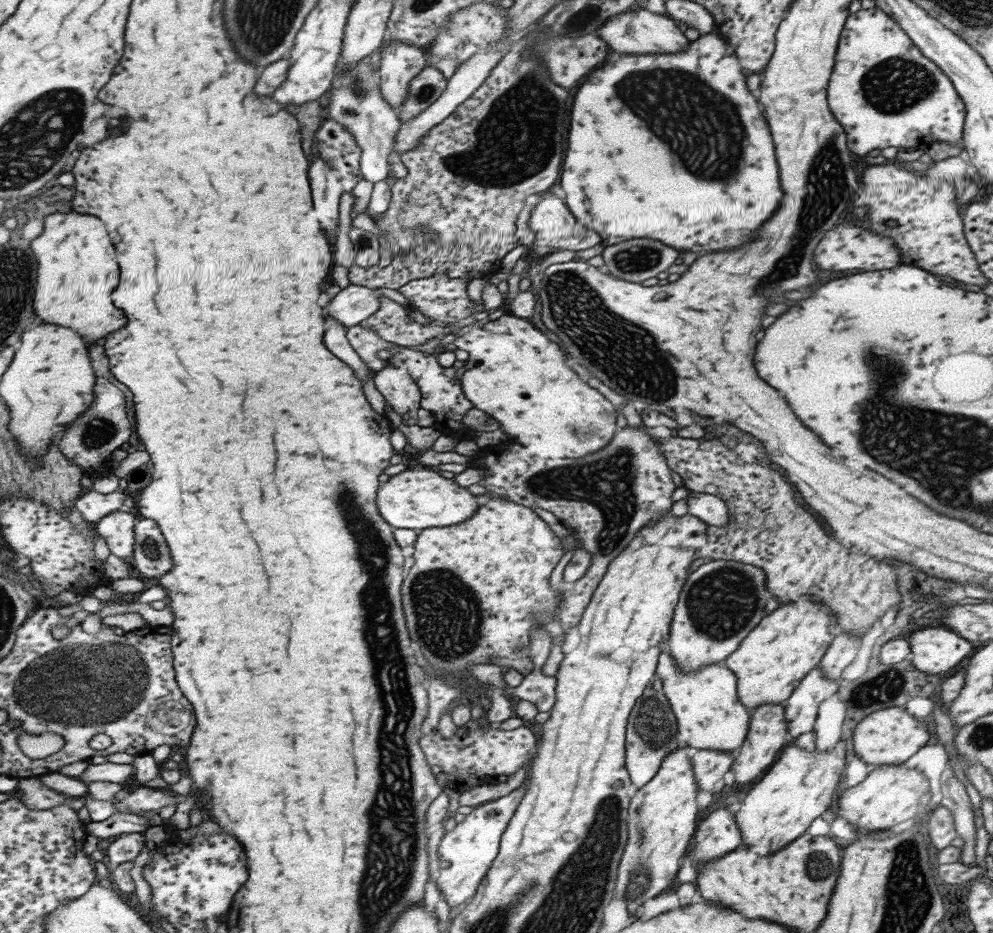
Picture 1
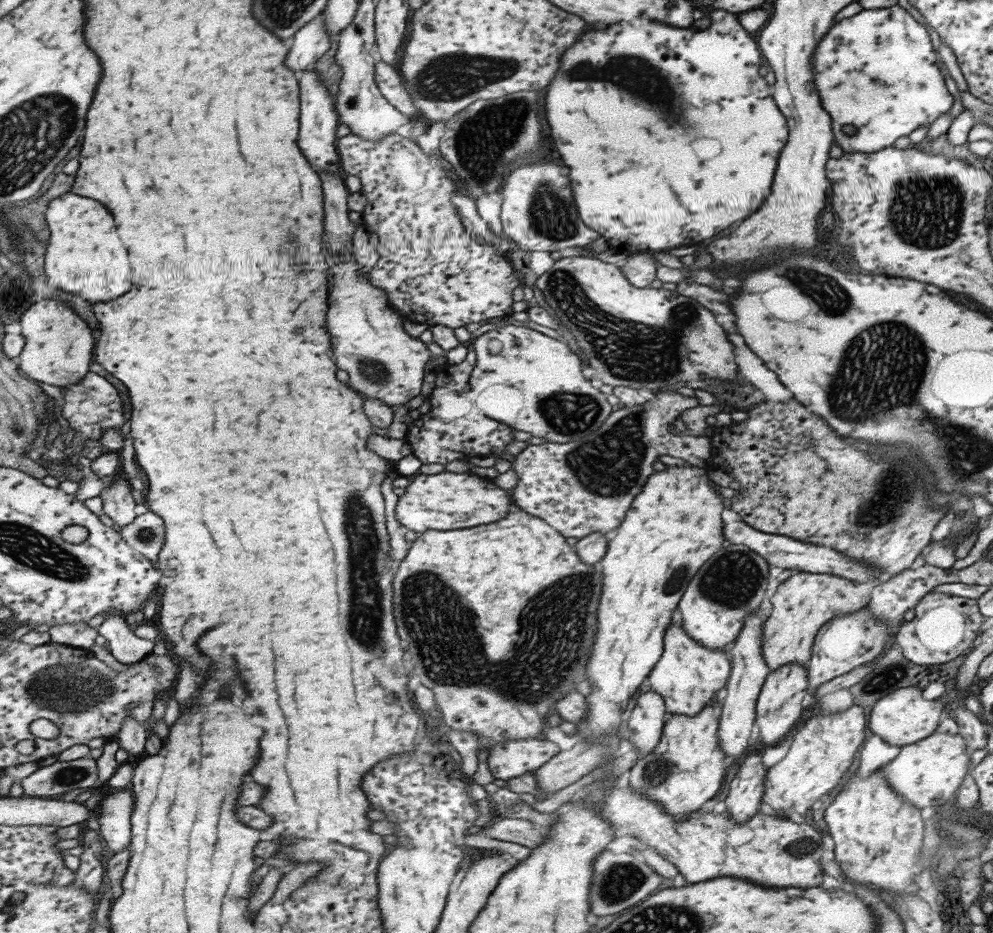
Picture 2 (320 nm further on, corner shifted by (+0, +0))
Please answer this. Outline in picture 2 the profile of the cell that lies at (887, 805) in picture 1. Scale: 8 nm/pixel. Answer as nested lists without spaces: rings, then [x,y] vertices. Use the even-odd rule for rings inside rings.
[[[933,731],[928,737],[900,747],[897,756],[881,767],[888,785],[919,810],[943,804],[959,788],[970,768],[969,750],[959,734]]]

